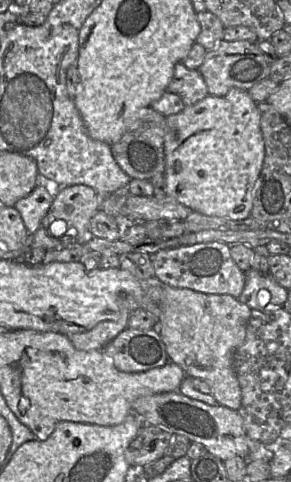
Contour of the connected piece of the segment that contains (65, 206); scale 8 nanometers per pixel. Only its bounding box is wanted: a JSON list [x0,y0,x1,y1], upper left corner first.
[41,185,101,243]

